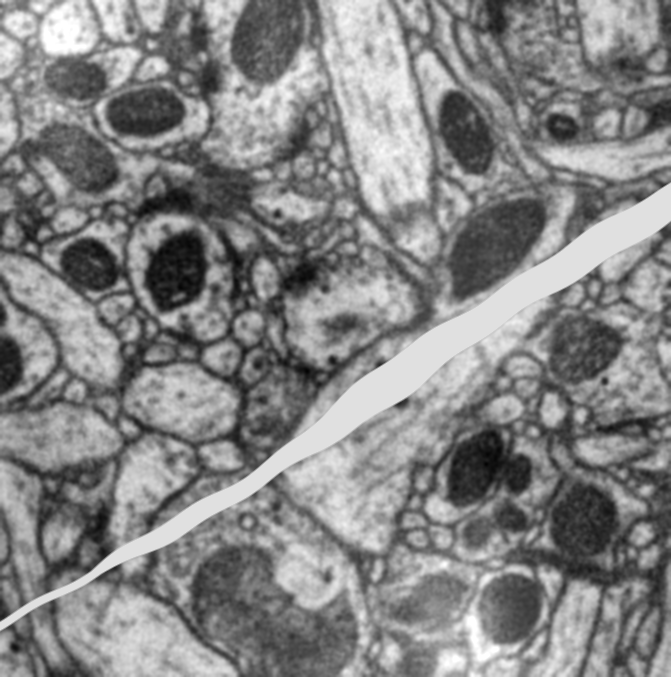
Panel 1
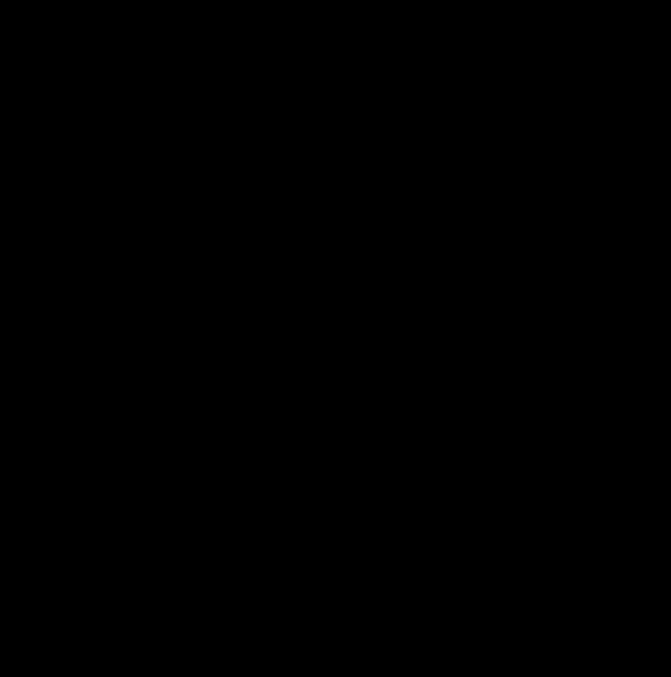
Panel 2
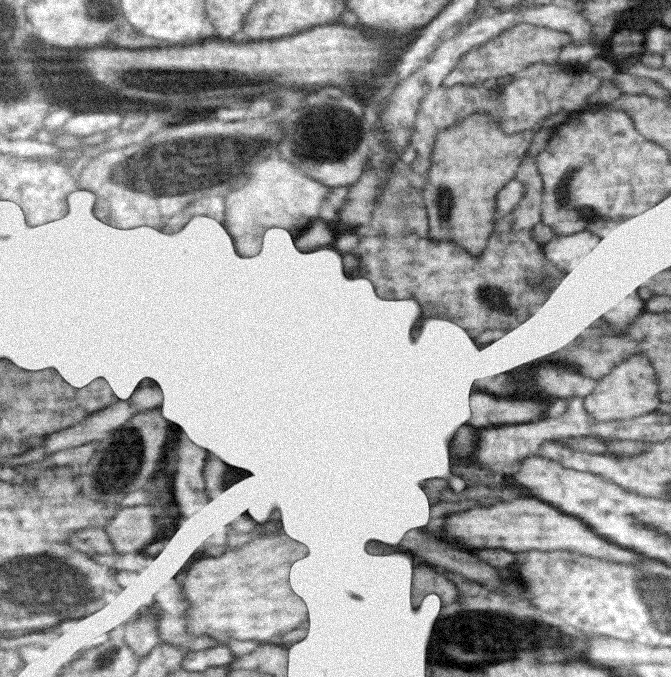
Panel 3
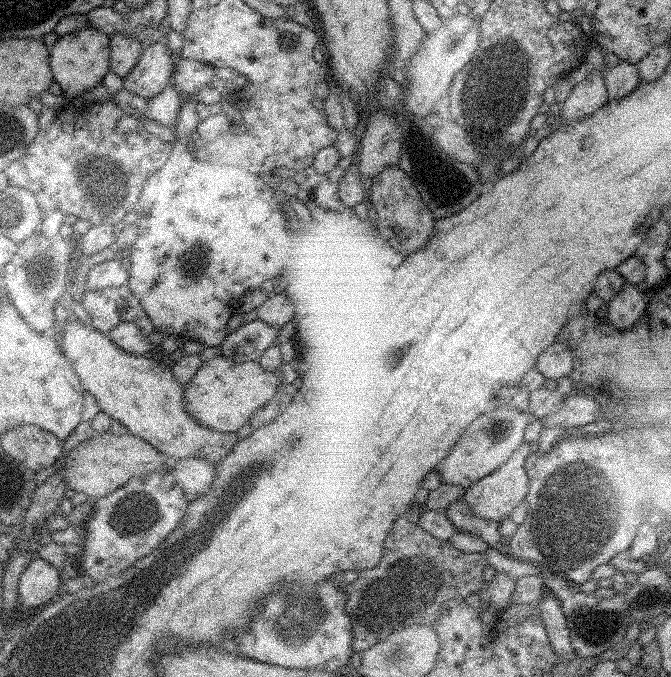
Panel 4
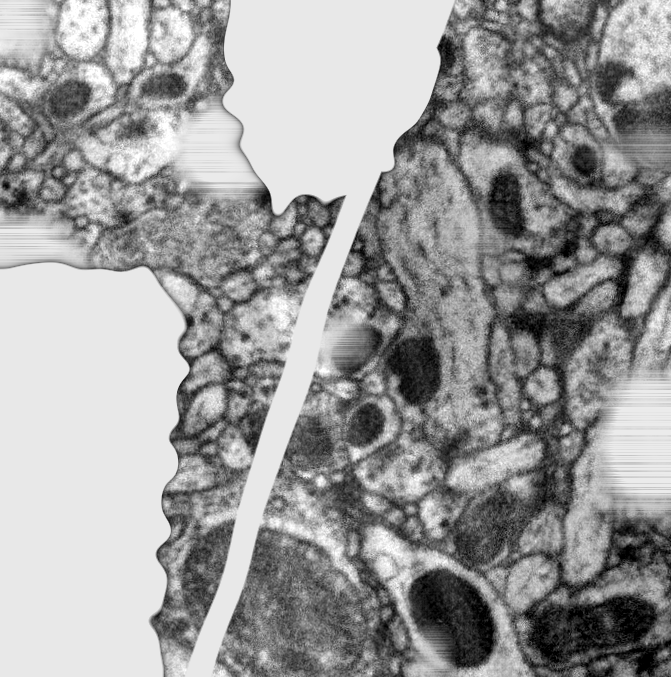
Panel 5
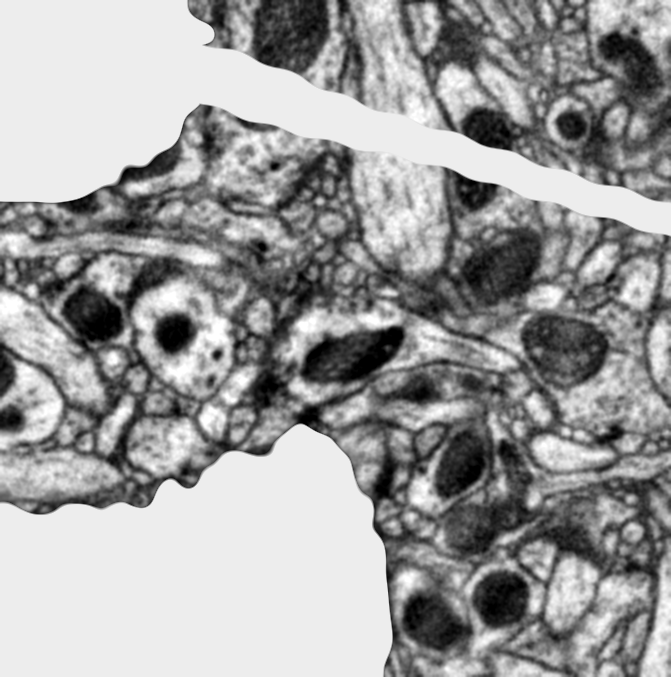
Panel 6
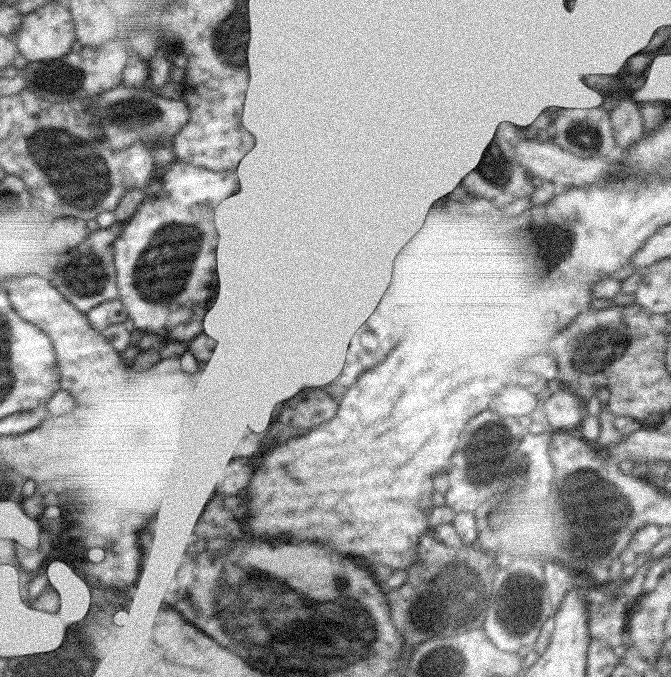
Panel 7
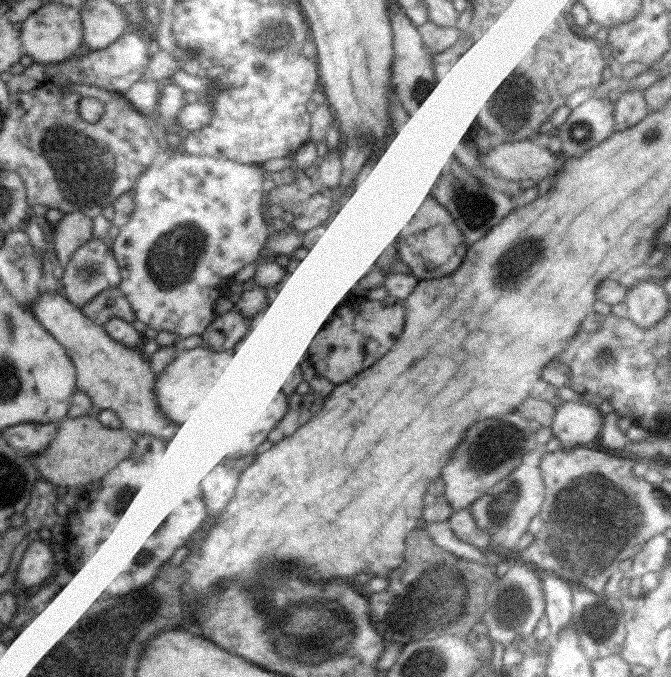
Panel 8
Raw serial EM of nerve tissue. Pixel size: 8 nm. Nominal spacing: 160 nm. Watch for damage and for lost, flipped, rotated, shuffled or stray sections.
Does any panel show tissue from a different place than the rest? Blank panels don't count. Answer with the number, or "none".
3

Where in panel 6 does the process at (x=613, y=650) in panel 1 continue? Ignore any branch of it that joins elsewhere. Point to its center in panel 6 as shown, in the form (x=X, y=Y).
(x=620, y=597)

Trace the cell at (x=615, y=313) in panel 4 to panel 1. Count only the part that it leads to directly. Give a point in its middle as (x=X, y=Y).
(x=652, y=286)

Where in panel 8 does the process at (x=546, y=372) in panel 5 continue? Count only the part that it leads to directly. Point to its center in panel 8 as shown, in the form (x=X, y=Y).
(x=578, y=425)

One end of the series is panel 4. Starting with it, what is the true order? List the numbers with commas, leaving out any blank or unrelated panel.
4, 8, 7, 1, 6, 5

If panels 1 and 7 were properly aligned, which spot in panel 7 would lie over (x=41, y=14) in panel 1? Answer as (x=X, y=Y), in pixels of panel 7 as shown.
(x=16, y=13)

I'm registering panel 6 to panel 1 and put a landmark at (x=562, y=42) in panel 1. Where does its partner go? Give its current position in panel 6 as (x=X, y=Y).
(x=571, y=31)

